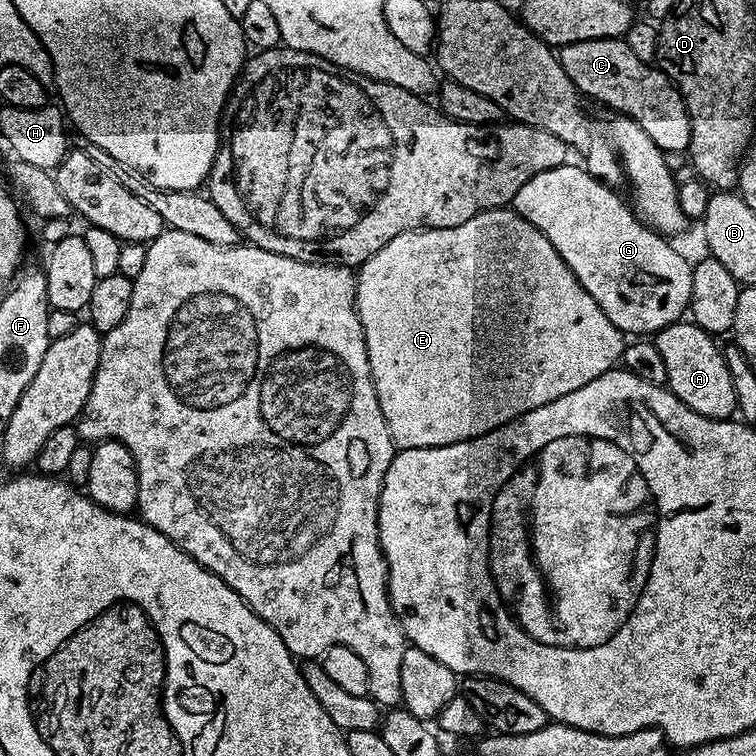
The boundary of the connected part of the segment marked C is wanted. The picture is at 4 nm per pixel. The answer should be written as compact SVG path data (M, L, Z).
M623 39L570 44L559 49L558 57L580 94L613 108L613 113L636 120L638 126L642 126L642 130L646 130L646 134L650 134L650 138L654 138L656 145L666 154L688 152L692 127L680 91L659 67L640 61Z

